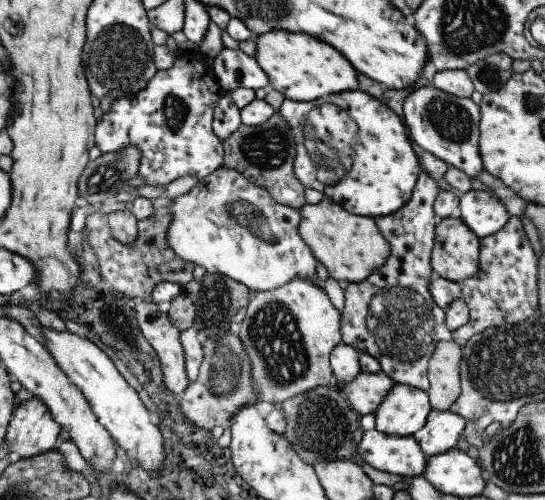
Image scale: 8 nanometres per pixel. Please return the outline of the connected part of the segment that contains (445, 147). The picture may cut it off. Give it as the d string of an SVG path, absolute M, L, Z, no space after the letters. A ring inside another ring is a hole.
M425 86L417 88L404 99L402 117L412 142L434 157L444 160L448 166L460 169L471 179L476 179L476 175L483 169L477 148L479 105L470 98L455 97L431 86Z

